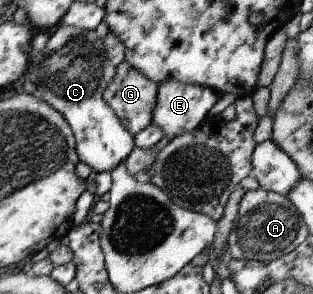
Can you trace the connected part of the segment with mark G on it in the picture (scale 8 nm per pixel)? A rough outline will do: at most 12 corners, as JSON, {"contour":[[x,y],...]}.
{"contour":[[122,61],[102,101],[135,135],[150,125],[157,83]]}

